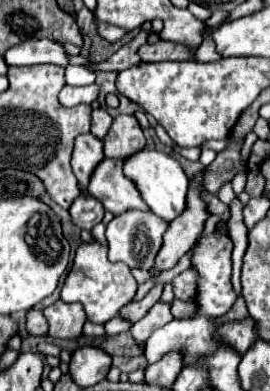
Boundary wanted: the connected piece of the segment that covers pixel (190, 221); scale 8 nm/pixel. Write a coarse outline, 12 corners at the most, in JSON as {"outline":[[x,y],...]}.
{"outline":[[201,175],[187,209],[165,231],[151,273],[173,269],[201,235],[207,205]]}

